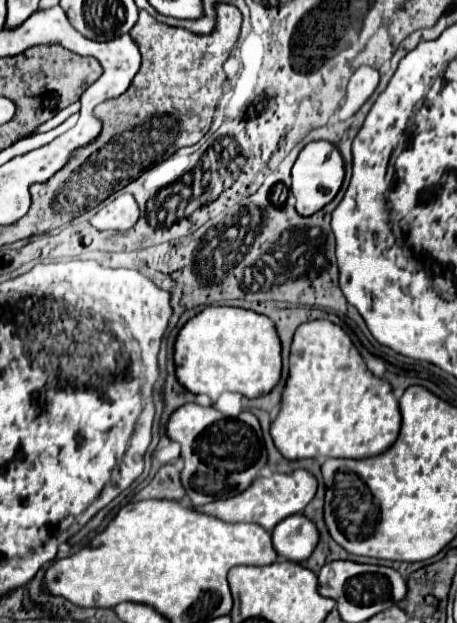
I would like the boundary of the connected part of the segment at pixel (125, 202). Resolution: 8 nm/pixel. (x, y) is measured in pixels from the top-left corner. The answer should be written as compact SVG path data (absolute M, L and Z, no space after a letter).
M121 194L107 206L103 206L93 218L91 224L97 230L129 230L139 220L139 206L131 194Z

